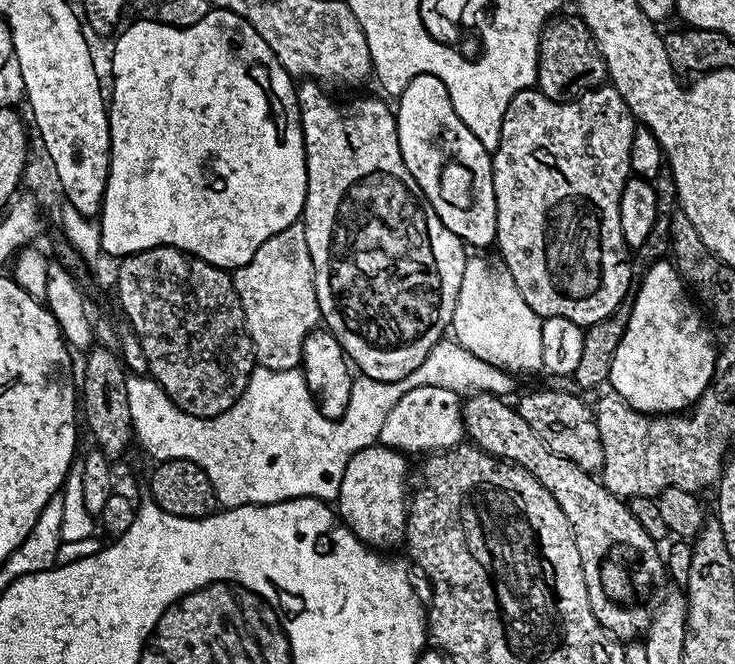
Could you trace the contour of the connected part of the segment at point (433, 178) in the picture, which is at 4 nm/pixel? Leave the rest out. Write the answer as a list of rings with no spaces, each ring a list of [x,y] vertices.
[[[434,74],[415,76],[406,86],[406,90],[398,98],[395,105],[396,129],[398,142],[402,150],[402,162],[406,162],[406,170],[414,174],[414,182],[422,190],[422,194],[434,206],[438,218],[442,218],[442,226],[450,230],[463,240],[465,245],[484,250],[487,244],[491,245],[496,238],[496,199],[494,198],[494,182],[492,181],[492,157],[470,134],[466,122],[458,118],[454,110],[454,102],[450,102],[450,94],[446,86]]]

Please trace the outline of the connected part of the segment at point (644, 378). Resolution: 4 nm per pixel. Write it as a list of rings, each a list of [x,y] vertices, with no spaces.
[[[662,259],[643,275],[635,289],[636,300],[631,301],[628,329],[622,334],[622,342],[618,342],[618,350],[614,350],[608,384],[634,410],[680,414],[691,409],[712,383],[718,344],[712,341],[712,332],[704,325],[705,317],[676,271],[675,263]]]

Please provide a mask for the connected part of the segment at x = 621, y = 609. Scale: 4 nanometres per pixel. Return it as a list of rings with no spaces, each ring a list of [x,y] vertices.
[[[486,392],[469,395],[463,401],[467,439],[491,456],[522,466],[554,494],[554,502],[562,506],[562,514],[566,514],[576,539],[582,574],[586,578],[586,594],[594,616],[618,640],[639,639],[646,634],[656,611],[665,602],[667,584],[670,584],[665,557],[656,549],[659,548],[657,541],[642,530],[638,518],[634,518],[621,497],[615,496],[593,473],[550,450],[508,402]]]

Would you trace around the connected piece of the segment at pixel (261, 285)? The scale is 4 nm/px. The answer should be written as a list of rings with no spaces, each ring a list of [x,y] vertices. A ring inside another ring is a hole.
[[[303,223],[286,226],[274,238],[266,238],[262,246],[241,268],[231,273],[232,284],[236,287],[238,302],[244,311],[244,329],[252,343],[252,355],[261,368],[290,370],[300,368],[303,358],[303,343],[306,336],[318,328],[321,323],[318,294],[314,286],[314,262],[310,258],[310,246],[306,246],[306,230]]]

